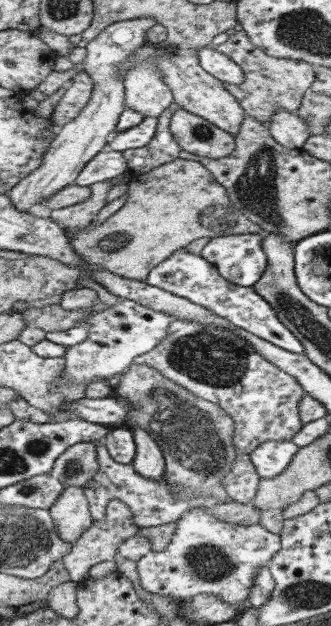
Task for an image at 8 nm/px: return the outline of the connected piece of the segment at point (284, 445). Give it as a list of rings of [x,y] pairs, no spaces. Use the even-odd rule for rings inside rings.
[[[266,441],[249,455],[260,479],[277,477],[294,458],[299,447],[292,441]]]

